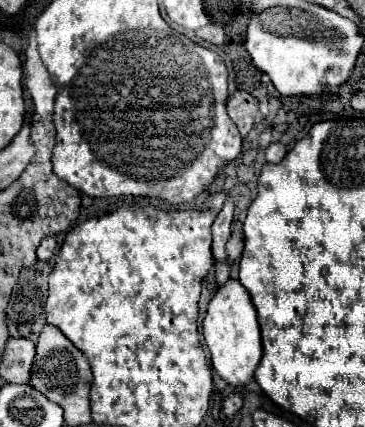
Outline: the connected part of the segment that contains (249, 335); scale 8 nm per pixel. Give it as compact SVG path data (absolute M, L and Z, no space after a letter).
M229 278L209 302L207 316L203 320L203 338L211 352L211 364L217 374L231 386L247 386L261 362L261 330L257 322L257 310L249 298L249 292L239 280Z

